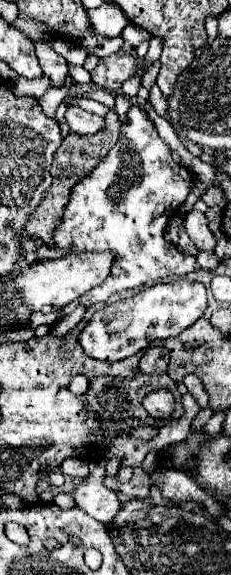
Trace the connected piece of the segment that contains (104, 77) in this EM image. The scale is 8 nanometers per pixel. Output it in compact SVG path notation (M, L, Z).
M118 51L110 57L98 59L96 69L92 71L92 83L112 93L118 91L126 79L148 67L150 63L142 63L142 59L134 57L132 53Z

